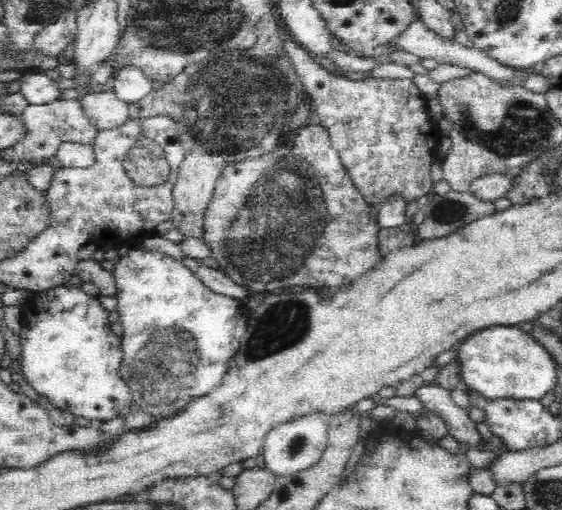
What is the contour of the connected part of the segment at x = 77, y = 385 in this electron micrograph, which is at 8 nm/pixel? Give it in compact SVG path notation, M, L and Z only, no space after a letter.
M62 284L46 291L34 292L34 296L23 310L24 324L19 340L22 346L20 372L39 395L62 410L76 417L100 419L104 422L119 415L119 411L132 405L132 394L120 377L122 342L110 330L108 311L102 308L99 295L91 295L83 288Z

